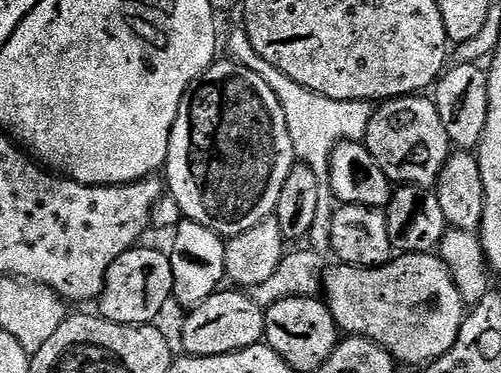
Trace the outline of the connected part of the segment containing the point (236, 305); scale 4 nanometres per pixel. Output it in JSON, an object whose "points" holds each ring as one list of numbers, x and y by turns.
{"points":[[218,291,206,301,192,306,181,325,181,345,191,357,227,355,252,345,262,344,265,335,265,309,254,303,245,291]]}

